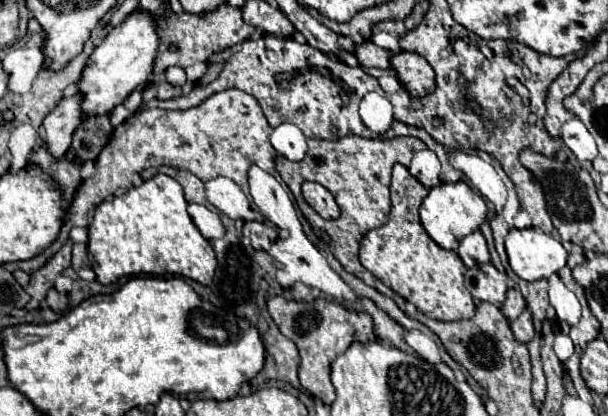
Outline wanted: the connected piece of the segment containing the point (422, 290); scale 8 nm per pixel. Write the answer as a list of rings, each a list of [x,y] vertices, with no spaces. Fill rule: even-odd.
[[[395,163],[391,179],[391,215],[389,221],[363,235],[359,247],[361,265],[381,279],[389,289],[417,305],[429,319],[461,321],[475,313],[473,297],[463,285],[467,267],[455,251],[441,249],[419,221],[419,203],[427,197],[427,189],[409,173],[407,167]]]

